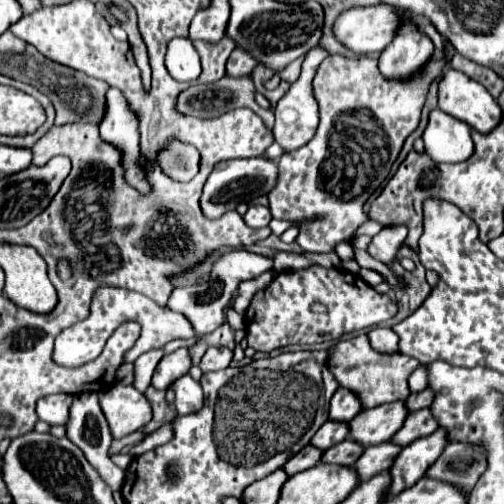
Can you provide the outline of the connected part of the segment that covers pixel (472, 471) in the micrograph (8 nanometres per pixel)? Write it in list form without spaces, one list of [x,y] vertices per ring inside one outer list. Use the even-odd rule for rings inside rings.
[[[450,442],[446,446],[442,458],[438,458],[438,462],[434,462],[434,466],[428,470],[426,476],[446,480],[446,482],[460,482],[460,486],[466,486],[466,490],[472,490],[474,484],[478,482],[478,478],[482,476],[482,472],[488,468],[486,464],[488,464],[486,450],[482,446],[466,444],[466,442]]]

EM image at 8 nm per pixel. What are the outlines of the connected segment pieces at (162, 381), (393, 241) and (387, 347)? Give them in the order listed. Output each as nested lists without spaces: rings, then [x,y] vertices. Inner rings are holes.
[[[178,348],[176,352],[166,354],[156,366],[156,372],[152,376],[152,386],[156,390],[168,390],[172,382],[176,382],[182,374],[188,374],[190,366],[192,366],[190,352],[186,348]]]
[[[406,224],[382,228],[380,234],[376,234],[376,236],[372,238],[372,244],[368,246],[368,254],[370,254],[372,258],[378,258],[380,262],[386,262],[386,264],[388,264],[390,260],[396,258],[396,252],[398,252],[398,248],[404,244],[406,234],[408,234]]]
[[[372,328],[368,338],[378,352],[386,352],[386,354],[398,352],[398,334],[392,328]]]

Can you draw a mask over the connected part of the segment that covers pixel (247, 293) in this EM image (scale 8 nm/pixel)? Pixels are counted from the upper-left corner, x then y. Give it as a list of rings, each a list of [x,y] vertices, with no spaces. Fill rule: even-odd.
[[[264,272],[258,278],[242,282],[242,286],[238,286],[238,294],[236,294],[236,300],[234,300],[234,310],[238,314],[244,314],[246,308],[248,308],[248,304],[250,304],[250,300],[254,298],[254,294],[260,292],[260,290],[264,290],[272,282],[272,278],[274,278],[272,272]]]

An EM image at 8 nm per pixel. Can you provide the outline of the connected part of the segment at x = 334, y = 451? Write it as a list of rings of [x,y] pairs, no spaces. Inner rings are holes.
[[[346,438],[346,440],[334,444],[332,448],[328,448],[324,452],[324,456],[322,456],[322,462],[328,462],[328,464],[334,462],[334,464],[342,464],[342,466],[352,466],[352,464],[356,464],[356,460],[362,456],[364,450],[366,448],[362,444]]]

